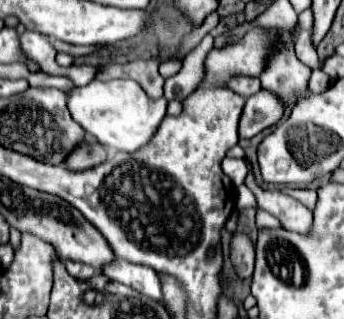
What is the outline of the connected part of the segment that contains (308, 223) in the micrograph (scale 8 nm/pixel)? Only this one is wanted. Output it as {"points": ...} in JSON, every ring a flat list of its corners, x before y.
{"points":[[244,157,246,165,248,165,248,175,246,175,246,187,256,195,256,203,258,209,264,209,268,213,272,213,274,217,280,219,282,227,290,229,290,231,298,231,298,233,306,233,312,227,312,211,306,209,302,203,298,203,296,199,290,199,288,195,282,195,280,191,266,191,262,189,256,179,254,179,254,171,250,161]]}

